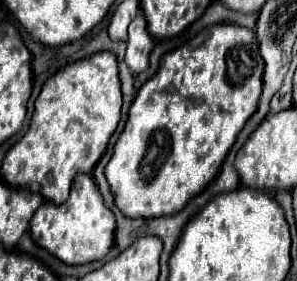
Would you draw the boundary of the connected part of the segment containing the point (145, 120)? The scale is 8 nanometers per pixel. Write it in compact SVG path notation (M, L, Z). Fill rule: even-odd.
M226 22L204 28L196 38L162 56L158 72L138 90L124 132L106 166L106 178L122 214L144 220L176 214L216 178L238 132L256 112L262 92L262 72L264 60L258 52L254 32Z

